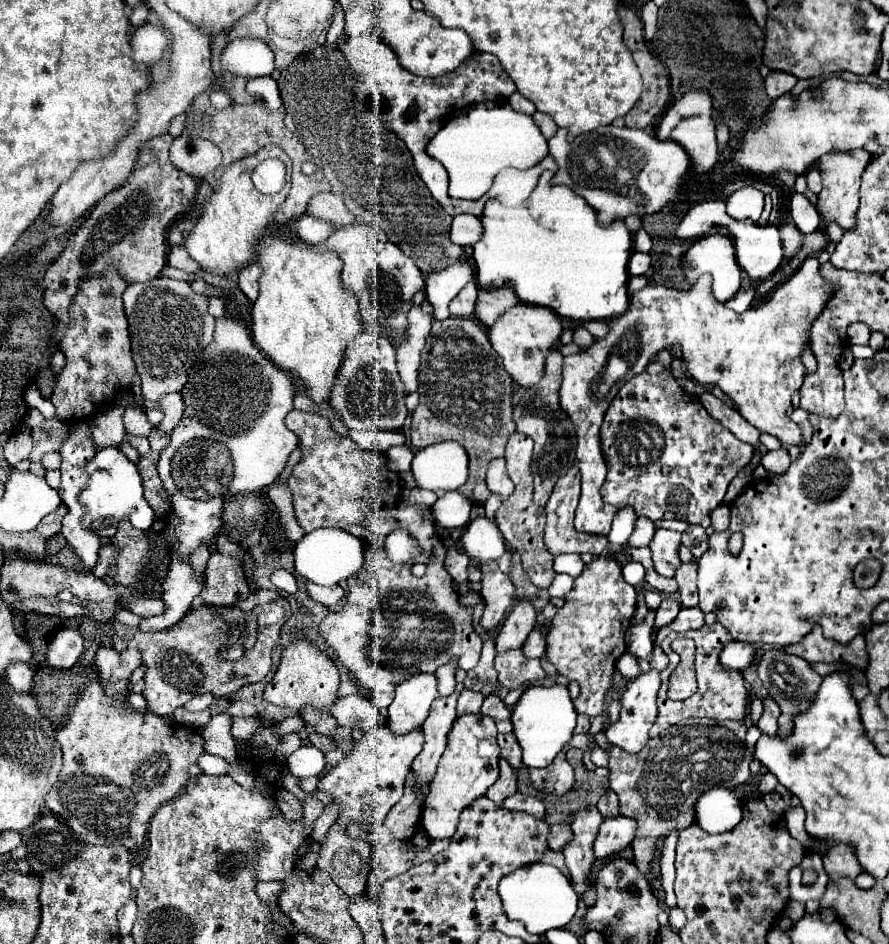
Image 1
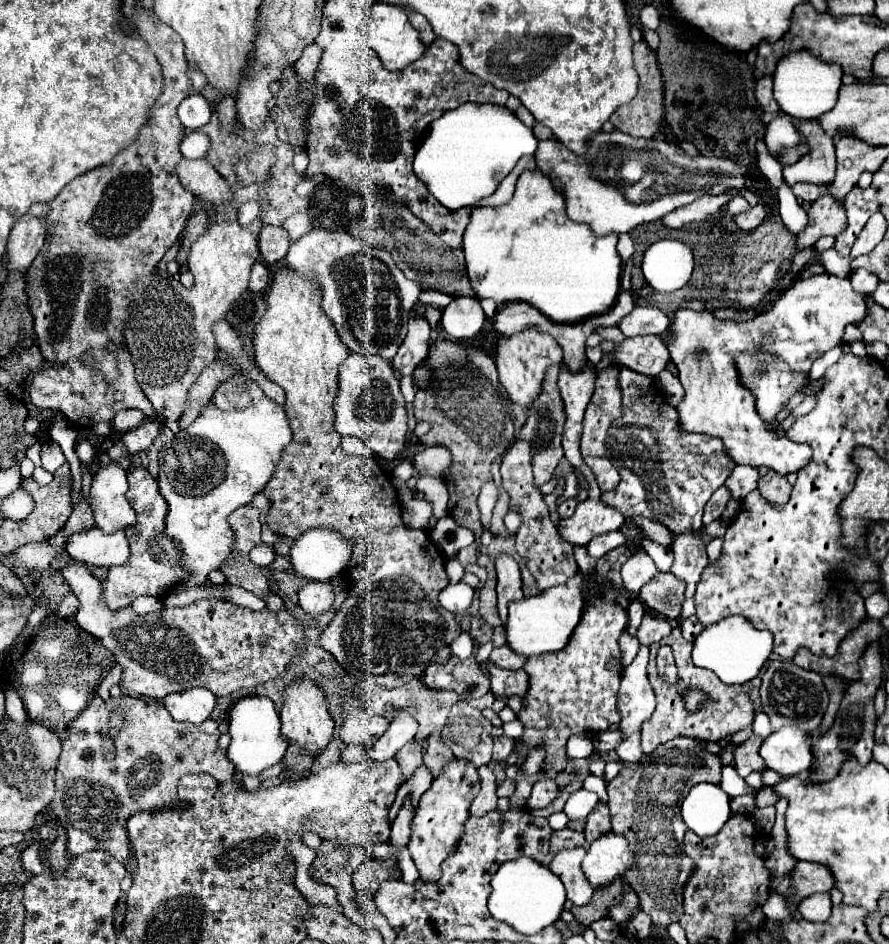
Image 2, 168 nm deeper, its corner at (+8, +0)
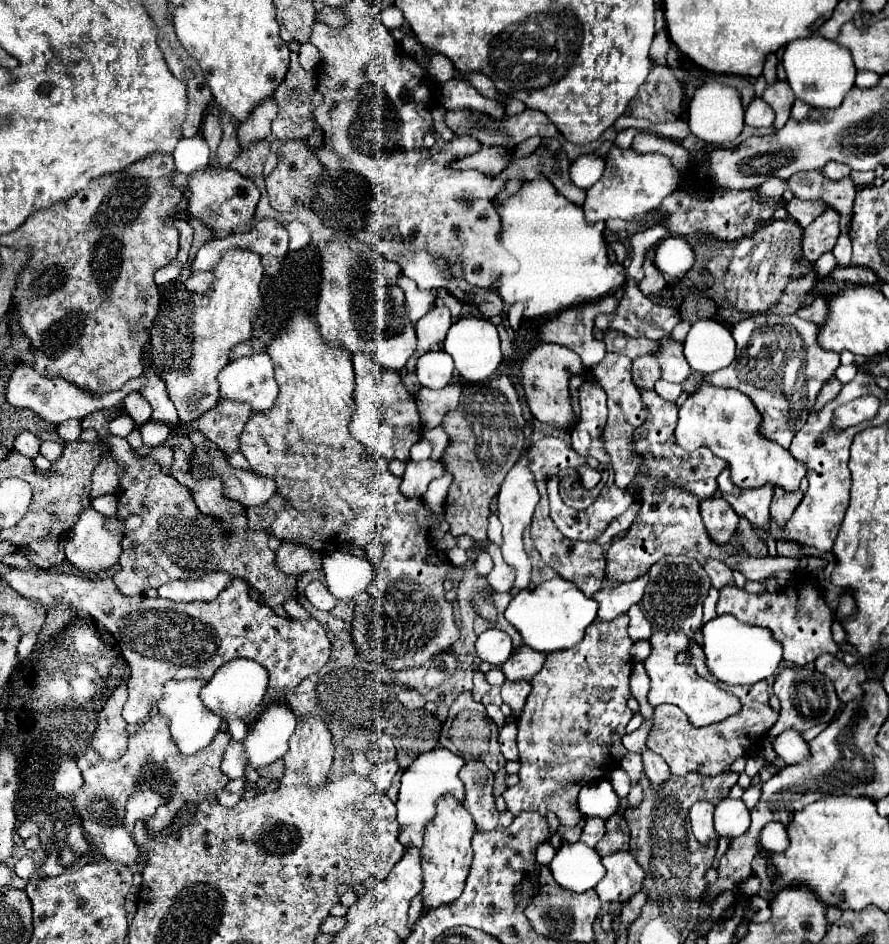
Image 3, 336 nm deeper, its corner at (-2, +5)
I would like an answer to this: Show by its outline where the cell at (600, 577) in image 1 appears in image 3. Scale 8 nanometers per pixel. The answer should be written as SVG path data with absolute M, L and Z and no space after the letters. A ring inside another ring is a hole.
M619 615L613 621L593 621L587 627L583 641L575 645L571 653L549 653L543 669L531 679L533 691L527 697L521 715L517 717L517 747L521 763L519 783L507 787L503 793L507 809L513 815L519 815L521 811L539 811L541 815L547 815L553 811L563 825L577 825L581 821L581 813L573 807L573 803L581 787L595 779L609 777L609 773L625 757L627 749L623 747L621 737L625 735L625 727L633 717L633 711L627 707L631 697L629 677L633 669L633 641L627 633L627 627L629 615Z

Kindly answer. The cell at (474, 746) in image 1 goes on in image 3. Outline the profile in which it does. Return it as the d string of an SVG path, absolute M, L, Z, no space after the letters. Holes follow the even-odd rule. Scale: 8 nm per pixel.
M447 795L437 801L435 817L425 825L425 837L421 847L421 865L423 865L423 901L425 909L439 907L455 901L465 887L469 865L473 859L471 837L475 833L475 821L465 809L463 801Z

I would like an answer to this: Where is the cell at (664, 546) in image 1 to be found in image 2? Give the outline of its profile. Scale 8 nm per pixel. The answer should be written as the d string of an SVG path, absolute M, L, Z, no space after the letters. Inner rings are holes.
M639 550L621 568L623 588L631 596L635 596L641 590L641 586L647 584L655 574L657 574L657 566L653 564L651 556L645 550Z

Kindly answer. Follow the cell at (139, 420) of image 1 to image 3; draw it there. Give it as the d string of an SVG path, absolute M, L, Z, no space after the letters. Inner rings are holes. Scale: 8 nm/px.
M131 393L131 395L127 395L125 401L123 401L123 409L125 409L125 413L135 421L137 427L143 425L143 423L147 423L147 421L151 419L151 411L153 411L151 405L149 405L149 401L143 399L141 393Z

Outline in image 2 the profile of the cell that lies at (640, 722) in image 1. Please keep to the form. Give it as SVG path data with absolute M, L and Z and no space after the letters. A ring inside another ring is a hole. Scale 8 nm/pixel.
M641 646L637 658L633 660L633 664L629 668L623 670L623 678L621 678L621 688L617 694L617 708L621 712L621 734L623 734L623 742L617 746L617 754L621 760L629 762L629 764L637 764L643 760L643 750L639 746L639 738L641 738L641 724L653 714L655 710L655 694L651 690L651 684L647 680L647 658L649 658L649 648Z

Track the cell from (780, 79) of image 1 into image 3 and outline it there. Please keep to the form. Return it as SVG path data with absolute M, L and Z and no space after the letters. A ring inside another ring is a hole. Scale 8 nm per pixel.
M775 81L771 85L765 87L765 93L761 97L773 111L775 111L775 127L781 129L787 119L789 119L789 109L795 101L795 97L791 97L791 89L787 89L787 83L785 81Z

